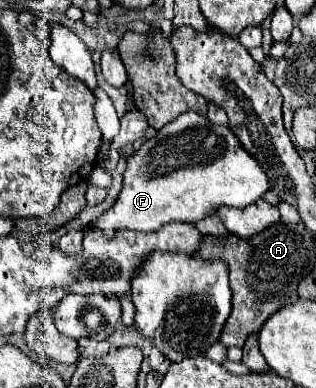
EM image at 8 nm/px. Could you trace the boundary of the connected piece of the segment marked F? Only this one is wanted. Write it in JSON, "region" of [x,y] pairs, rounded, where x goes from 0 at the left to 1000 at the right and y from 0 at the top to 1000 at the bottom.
{"region":[[[589,289],[551,314],[525,320],[513,335],[500,335],[405,407],[380,505],[367,510],[361,531],[310,557],[285,582],[310,588],[329,608],[361,608],[373,593],[494,598],[538,572],[627,572],[677,552],[696,531],[772,536],[829,510],[842,490],[848,454],[823,433],[823,423],[766,381],[766,371],[722,325],[690,325],[639,294]]]}

